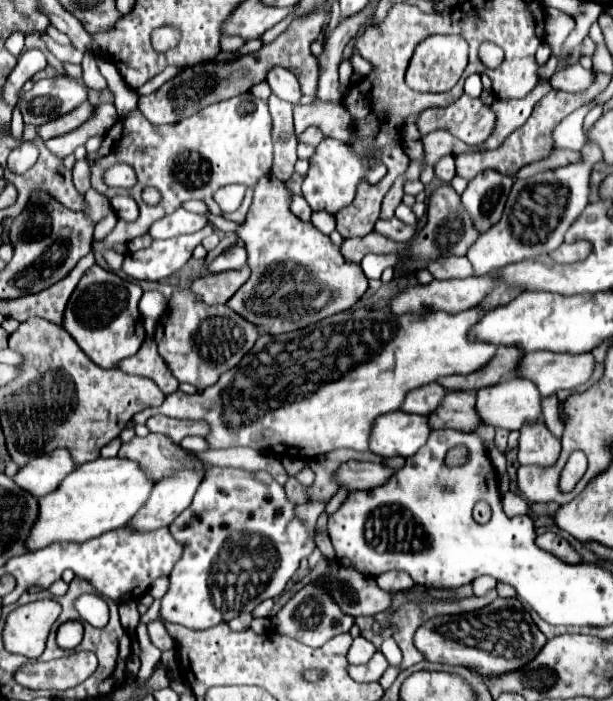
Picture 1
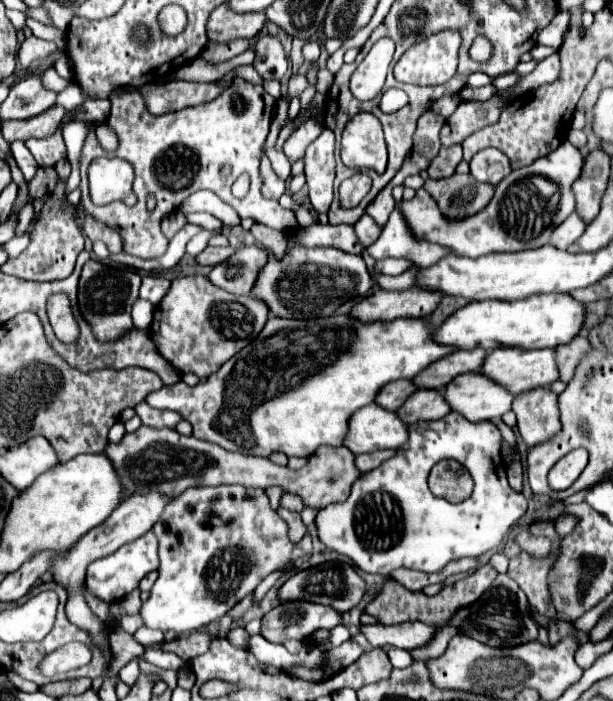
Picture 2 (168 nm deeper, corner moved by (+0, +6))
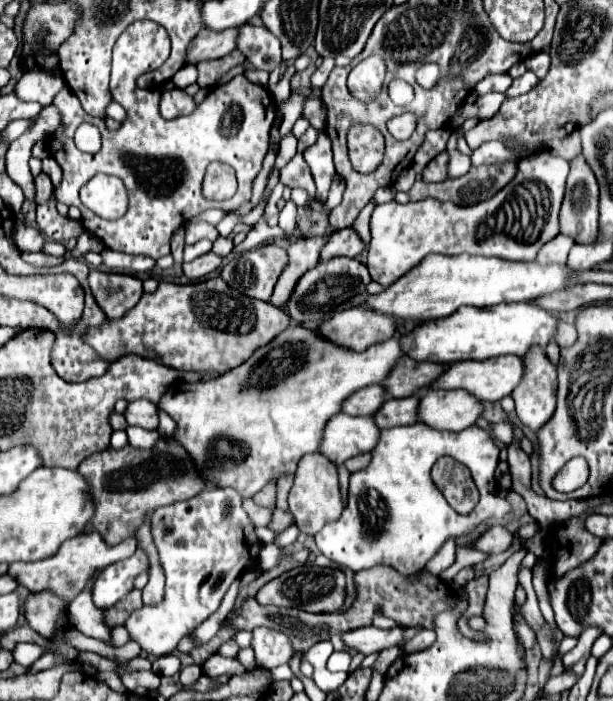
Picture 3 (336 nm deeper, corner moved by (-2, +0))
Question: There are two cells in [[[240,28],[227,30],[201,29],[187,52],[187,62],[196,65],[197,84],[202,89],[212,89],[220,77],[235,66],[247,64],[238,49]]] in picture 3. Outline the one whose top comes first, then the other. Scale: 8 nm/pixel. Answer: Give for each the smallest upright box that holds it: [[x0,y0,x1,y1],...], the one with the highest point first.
[[187,28,240,65],[196,49,247,89]]

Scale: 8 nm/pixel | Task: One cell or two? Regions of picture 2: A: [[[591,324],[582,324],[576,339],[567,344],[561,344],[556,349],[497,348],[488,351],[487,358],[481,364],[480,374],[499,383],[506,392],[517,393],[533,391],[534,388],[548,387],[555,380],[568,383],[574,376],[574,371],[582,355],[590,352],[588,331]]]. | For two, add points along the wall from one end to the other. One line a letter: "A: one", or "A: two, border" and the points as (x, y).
A: two, border (556, 349), (555, 361), (559, 378)

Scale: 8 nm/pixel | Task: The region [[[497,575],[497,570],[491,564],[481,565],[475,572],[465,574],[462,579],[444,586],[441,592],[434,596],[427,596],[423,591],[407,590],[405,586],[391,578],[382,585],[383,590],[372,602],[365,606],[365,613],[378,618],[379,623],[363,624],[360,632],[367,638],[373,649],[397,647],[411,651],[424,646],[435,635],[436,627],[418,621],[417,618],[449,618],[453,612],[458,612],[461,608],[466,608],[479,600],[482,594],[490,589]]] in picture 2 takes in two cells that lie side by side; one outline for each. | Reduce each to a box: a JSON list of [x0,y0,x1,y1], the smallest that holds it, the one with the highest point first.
[[365,564,497,625],[360,621,436,651]]

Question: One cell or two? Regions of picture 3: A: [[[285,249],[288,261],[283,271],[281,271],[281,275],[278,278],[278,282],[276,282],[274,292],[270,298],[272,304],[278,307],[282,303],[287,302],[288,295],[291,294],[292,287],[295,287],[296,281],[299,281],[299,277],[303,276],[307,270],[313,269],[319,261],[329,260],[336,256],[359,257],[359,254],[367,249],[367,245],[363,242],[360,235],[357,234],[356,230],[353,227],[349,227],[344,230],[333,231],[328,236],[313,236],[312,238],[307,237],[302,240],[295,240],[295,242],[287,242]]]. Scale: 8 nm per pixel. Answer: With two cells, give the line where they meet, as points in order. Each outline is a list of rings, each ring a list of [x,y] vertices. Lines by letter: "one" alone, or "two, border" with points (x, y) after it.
A: two, border (329, 235), (319, 254), (320, 260)

